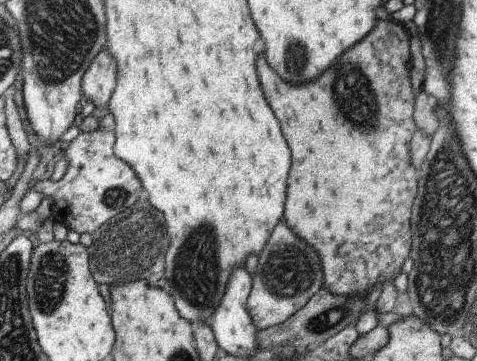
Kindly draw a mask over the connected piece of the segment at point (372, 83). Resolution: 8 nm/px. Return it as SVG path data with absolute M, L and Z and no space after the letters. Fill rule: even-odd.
M376 19L375 25L358 41L352 45L352 50L346 50L344 54L340 54L340 58L336 58L336 62L332 66L328 66L328 70L324 70L324 74L320 74L320 78L306 82L306 84L288 84L280 78L276 78L276 72L266 64L264 56L258 54L256 58L256 70L258 70L258 80L260 80L260 88L264 92L264 98L268 102L268 106L272 106L274 116L280 122L280 130L284 134L284 140L288 142L290 148L290 172L288 172L288 182L286 182L286 202L284 202L284 220L288 224L288 228L302 238L304 242L308 242L320 256L322 262L323 286L329 290L329 293L335 295L356 295L372 294L375 297L382 287L383 280L392 276L394 278L400 270L404 258L408 256L411 247L411 228L409 227L408 216L411 215L411 206L417 190L417 182L414 179L414 169L410 166L408 143L415 133L416 120L412 119L413 99L410 90L409 79L409 52L408 52L409 33L401 23L395 23L391 19ZM380 118L390 118L390 124L380 124Z

